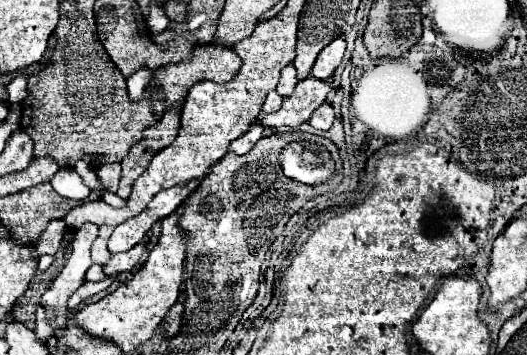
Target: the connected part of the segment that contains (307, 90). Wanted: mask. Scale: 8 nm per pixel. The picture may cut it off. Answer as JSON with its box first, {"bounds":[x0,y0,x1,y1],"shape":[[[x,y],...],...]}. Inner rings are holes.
{"bounds":[260,77,332,127],"shape":[[[306,77],[302,79],[294,93],[284,99],[282,111],[270,113],[270,115],[260,115],[262,125],[266,127],[280,127],[280,125],[300,125],[310,119],[316,107],[320,107],[326,101],[326,95],[332,91],[332,81],[326,79],[316,79],[316,77]]]}

